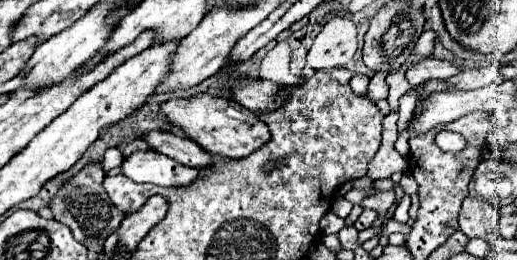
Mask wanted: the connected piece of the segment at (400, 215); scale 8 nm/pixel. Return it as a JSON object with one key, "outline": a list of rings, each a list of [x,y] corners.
{"outline":[[[405,195],[405,197],[401,199],[401,203],[397,205],[397,209],[395,209],[395,213],[393,213],[393,219],[399,221],[399,223],[407,223],[407,221],[409,221],[409,215],[407,215],[409,205],[411,205],[411,199]]]}

